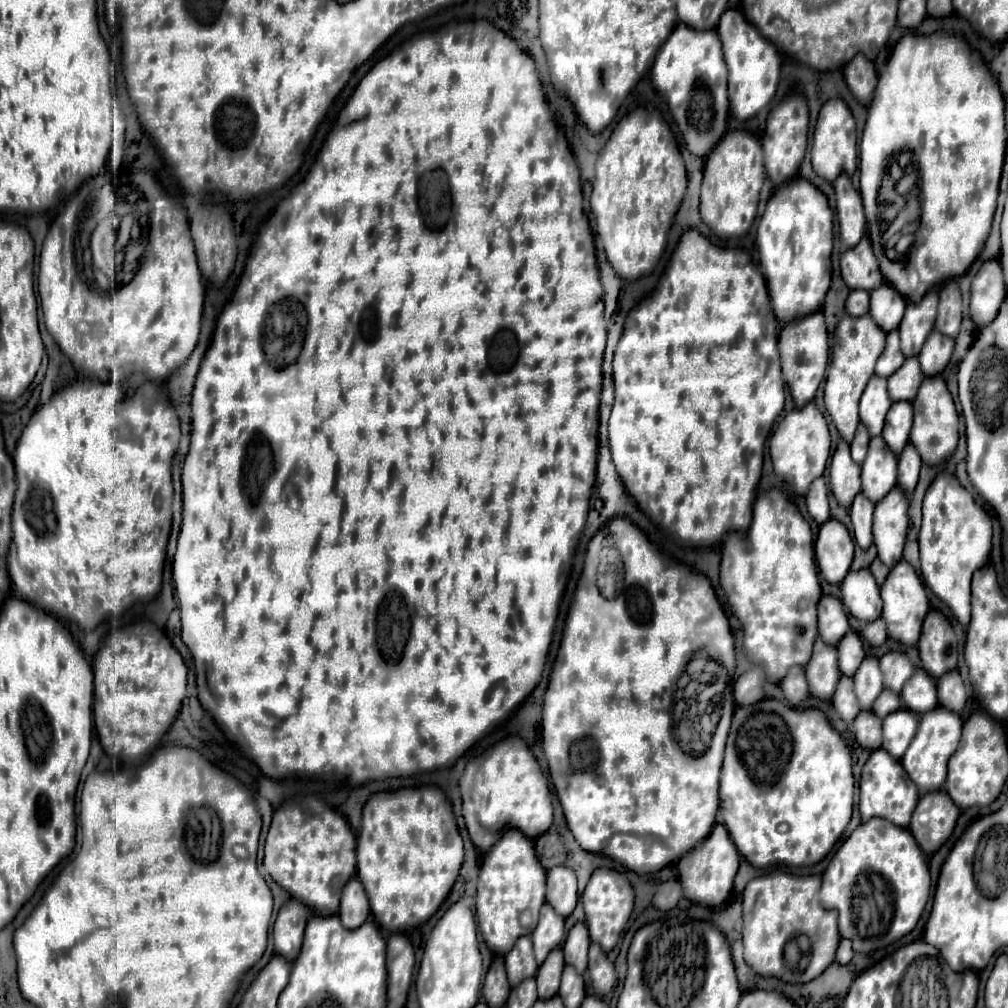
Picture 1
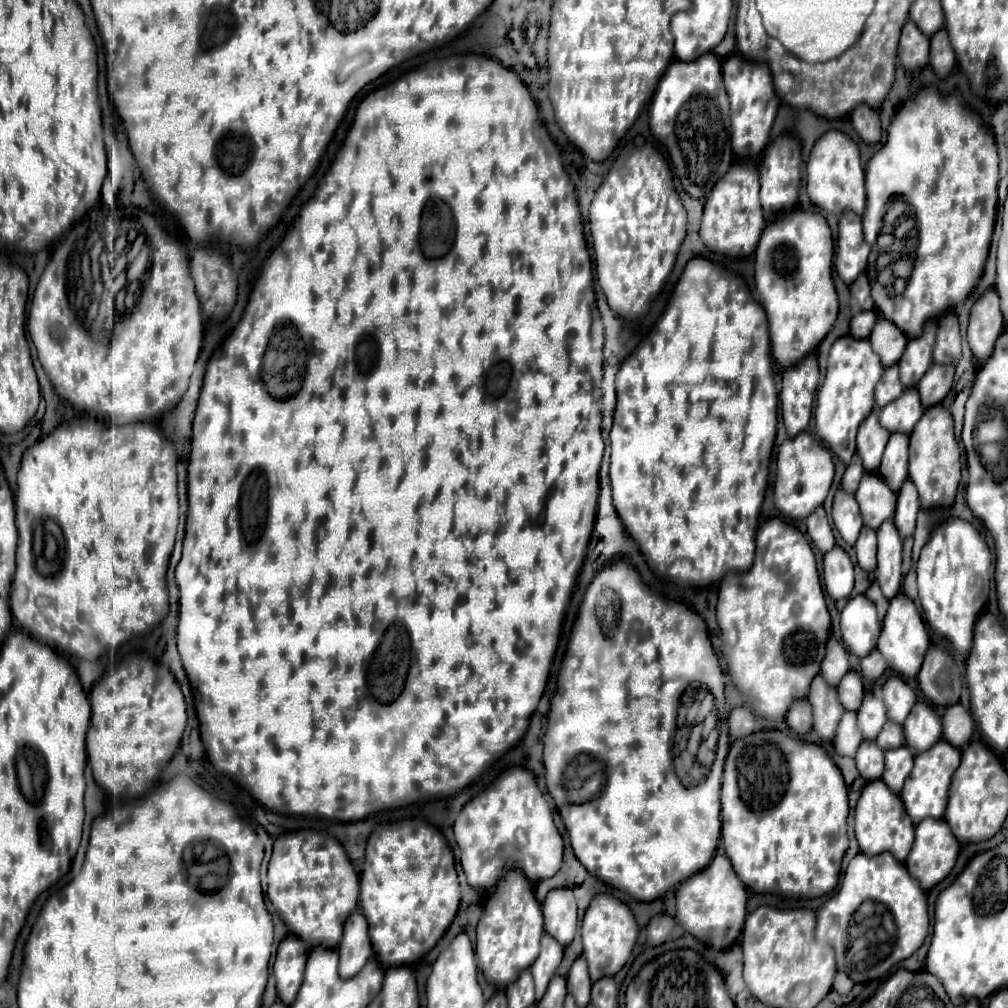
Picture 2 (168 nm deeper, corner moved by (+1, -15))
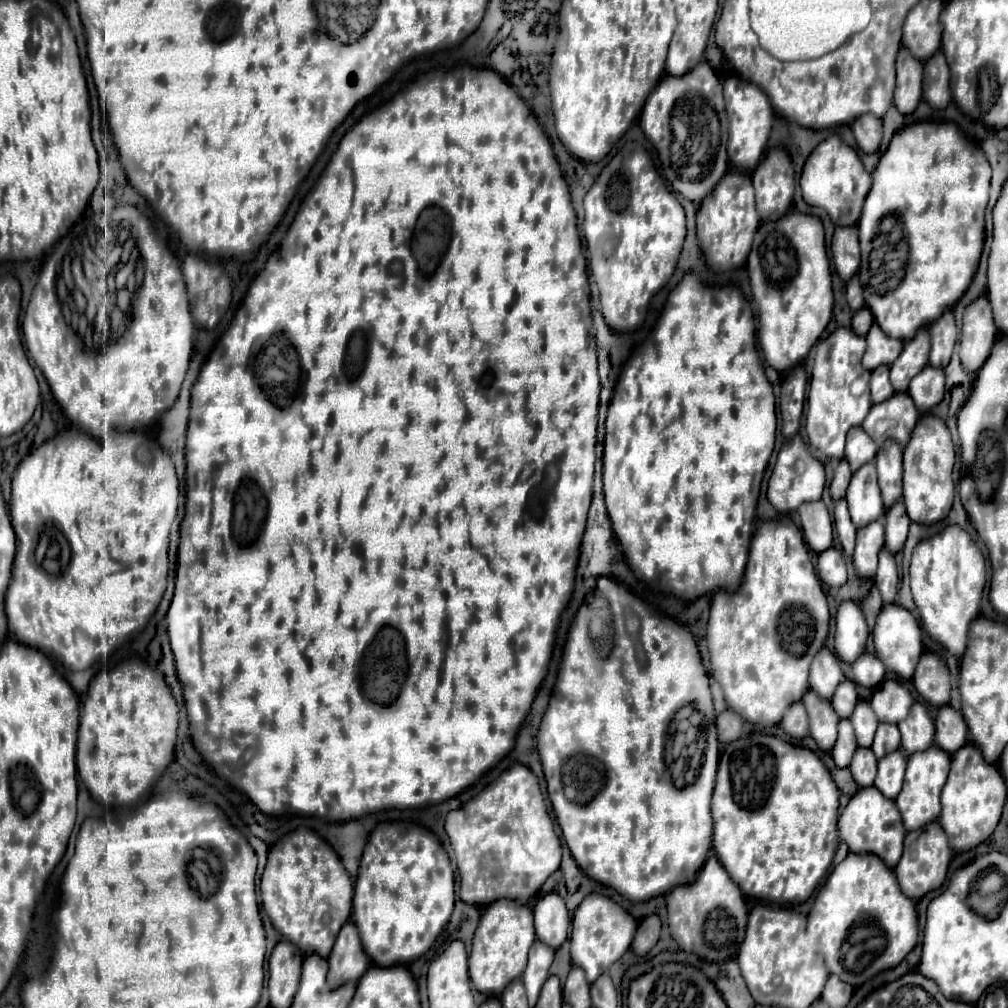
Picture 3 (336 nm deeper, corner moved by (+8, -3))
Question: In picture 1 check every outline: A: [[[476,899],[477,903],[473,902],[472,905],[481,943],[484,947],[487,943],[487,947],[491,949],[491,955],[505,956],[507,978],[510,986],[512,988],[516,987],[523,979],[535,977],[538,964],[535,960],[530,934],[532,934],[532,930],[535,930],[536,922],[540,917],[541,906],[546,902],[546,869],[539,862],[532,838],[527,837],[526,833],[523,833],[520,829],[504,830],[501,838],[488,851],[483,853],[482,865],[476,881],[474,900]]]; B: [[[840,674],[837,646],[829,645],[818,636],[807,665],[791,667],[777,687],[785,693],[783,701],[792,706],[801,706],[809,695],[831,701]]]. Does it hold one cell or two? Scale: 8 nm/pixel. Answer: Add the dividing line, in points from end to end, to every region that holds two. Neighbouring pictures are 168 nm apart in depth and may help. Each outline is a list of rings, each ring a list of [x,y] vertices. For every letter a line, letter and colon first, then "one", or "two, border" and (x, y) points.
A: two, border (529, 935), (523, 934), (520, 936), (505, 955)
B: two, border (804, 666), (807, 692), (809, 694)

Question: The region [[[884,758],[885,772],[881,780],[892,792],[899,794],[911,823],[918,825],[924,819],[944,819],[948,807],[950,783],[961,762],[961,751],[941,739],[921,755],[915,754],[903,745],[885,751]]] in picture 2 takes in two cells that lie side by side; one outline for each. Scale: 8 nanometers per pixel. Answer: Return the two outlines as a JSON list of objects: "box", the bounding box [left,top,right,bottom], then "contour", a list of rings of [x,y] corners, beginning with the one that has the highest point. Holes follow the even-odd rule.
[{"box":[899,739,961,825],"contour":[[[941,739],[927,752],[915,755],[914,764],[904,787],[899,793],[903,808],[911,818],[911,823],[918,825],[924,819],[944,819],[948,807],[950,783],[961,762],[961,751],[951,747]]]},{"box":[881,745,915,794],"contour":[[[906,745],[885,751],[885,772],[881,780],[895,794],[899,794],[904,787],[906,777],[912,770],[915,755]]]}]

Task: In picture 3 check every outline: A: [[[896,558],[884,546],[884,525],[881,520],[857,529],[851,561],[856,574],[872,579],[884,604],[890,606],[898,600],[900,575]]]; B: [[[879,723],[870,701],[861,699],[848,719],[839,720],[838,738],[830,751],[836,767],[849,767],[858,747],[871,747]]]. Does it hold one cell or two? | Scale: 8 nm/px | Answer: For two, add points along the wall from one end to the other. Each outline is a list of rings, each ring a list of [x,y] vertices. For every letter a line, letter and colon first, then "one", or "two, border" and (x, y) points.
A: two, border (883, 544), (877, 552), (877, 564), (872, 577)
B: two, border (847, 719), (853, 726), (858, 746)

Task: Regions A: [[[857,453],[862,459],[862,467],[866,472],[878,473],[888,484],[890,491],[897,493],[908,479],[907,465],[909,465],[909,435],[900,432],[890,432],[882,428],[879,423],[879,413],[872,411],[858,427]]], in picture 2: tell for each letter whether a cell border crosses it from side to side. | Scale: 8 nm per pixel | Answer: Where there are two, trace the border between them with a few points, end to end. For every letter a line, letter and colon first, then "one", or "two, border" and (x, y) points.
A: two, border (891, 434), (883, 449), (877, 472)

